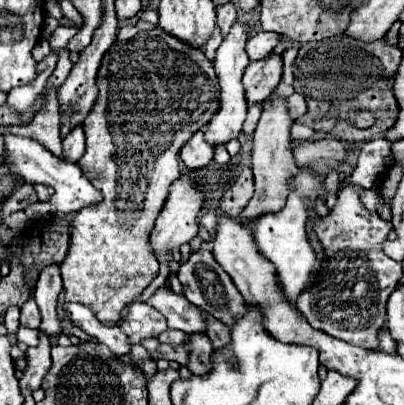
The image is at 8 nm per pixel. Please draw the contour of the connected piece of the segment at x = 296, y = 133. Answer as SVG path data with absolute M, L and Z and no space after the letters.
M293 124L291 127L290 139L292 142L300 142L310 140L312 137L312 131L308 130L306 126L299 124Z

